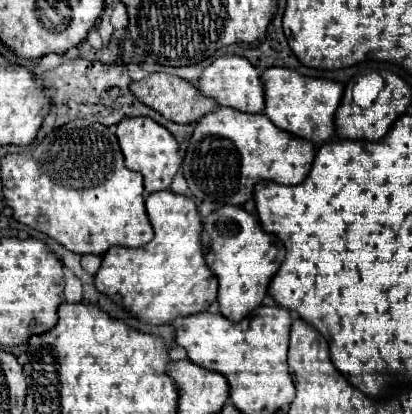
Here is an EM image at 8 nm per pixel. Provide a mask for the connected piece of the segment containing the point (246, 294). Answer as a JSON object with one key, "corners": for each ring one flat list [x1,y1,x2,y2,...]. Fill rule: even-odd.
{"corners":[[222,206,202,220,202,244,206,248,206,262,218,276,218,304,226,318,240,320,248,312,254,312,270,286,270,280,278,272,284,260,284,244,270,232,266,232,258,218,248,214,242,206]]}

